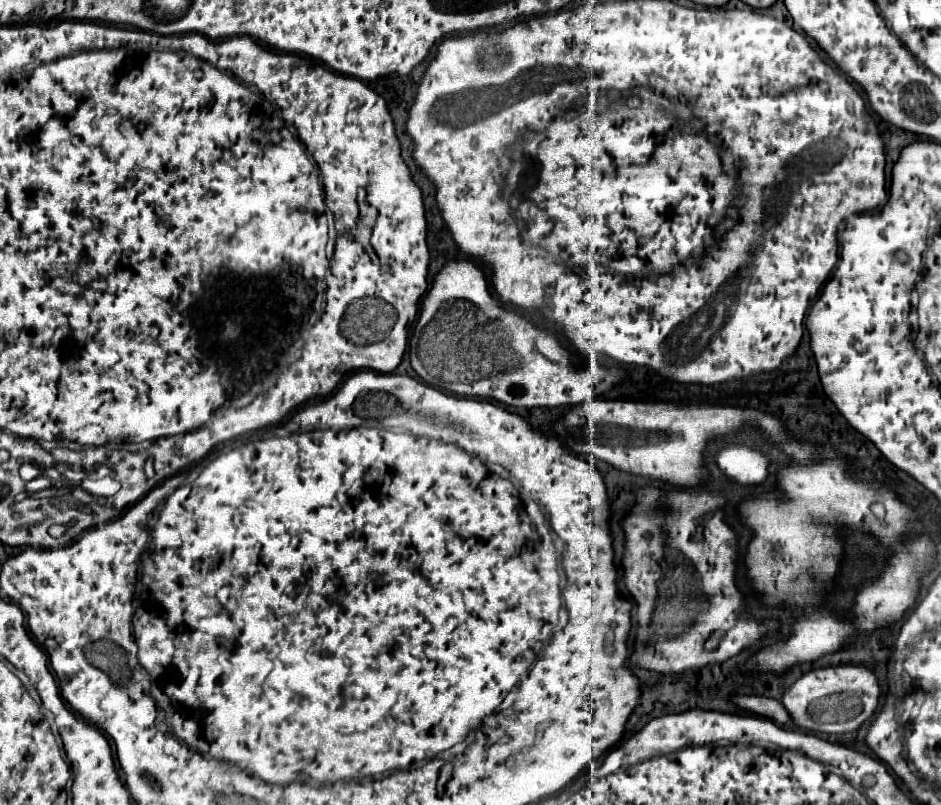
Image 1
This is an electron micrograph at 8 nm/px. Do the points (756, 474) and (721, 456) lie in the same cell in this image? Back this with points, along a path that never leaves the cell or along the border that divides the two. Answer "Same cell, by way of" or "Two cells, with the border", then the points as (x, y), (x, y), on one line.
Same cell, by way of (739, 461)

